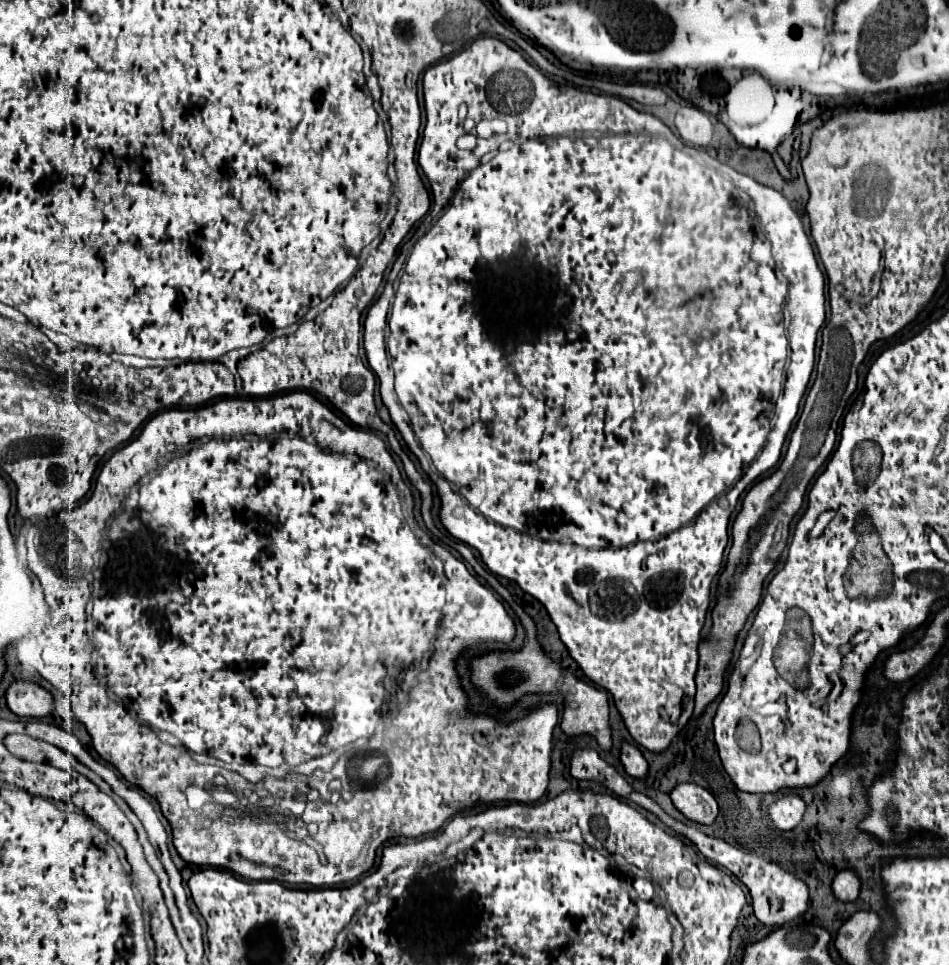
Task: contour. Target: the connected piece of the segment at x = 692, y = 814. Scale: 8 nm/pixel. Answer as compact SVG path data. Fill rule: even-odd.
M682 783L670 793L670 797L672 797L674 807L686 819L690 819L694 823L712 825L714 819L718 817L718 803L716 803L716 799L706 789L702 789L700 785Z

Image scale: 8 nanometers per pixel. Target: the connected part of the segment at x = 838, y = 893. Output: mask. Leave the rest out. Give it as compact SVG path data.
M842 871L836 875L836 879L832 883L832 893L836 899L850 903L858 897L858 891L860 891L860 881L852 871Z

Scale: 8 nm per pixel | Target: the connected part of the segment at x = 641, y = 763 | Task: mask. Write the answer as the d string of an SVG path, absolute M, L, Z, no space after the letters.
M622 743L622 753L620 753L620 761L624 765L624 771L634 777L634 779L646 779L648 775L648 763L642 757L642 753L630 745L630 743Z

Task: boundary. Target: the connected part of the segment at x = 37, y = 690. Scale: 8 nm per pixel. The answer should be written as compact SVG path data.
M26 681L12 683L10 689L6 691L6 701L10 711L20 717L42 719L54 713L52 695L36 683L26 683Z

